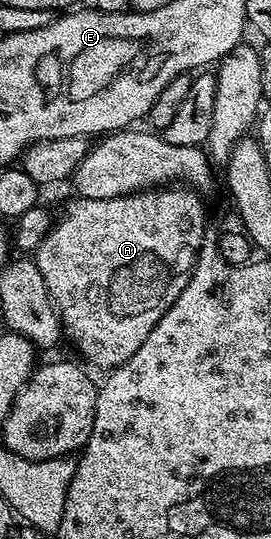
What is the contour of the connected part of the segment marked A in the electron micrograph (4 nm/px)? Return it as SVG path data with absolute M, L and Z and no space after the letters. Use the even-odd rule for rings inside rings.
M159 186L148 188L145 192L133 192L130 196L117 196L103 200L73 198L74 200L67 202L62 217L59 220L57 217L53 221L49 234L44 238L44 242L40 242L38 251L33 253L32 259L37 264L40 274L44 274L48 294L54 300L54 307L58 309L58 317L62 320L65 335L68 340L70 336L71 342L78 347L79 354L83 356L81 359L87 365L95 364L98 368L113 370L124 362L128 362L128 358L132 358L132 354L136 354L136 350L140 350L140 346L144 346L144 338L148 338L148 334L152 334L152 326L156 326L156 322L160 322L160 318L164 318L164 314L173 306L176 298L180 298L180 290L184 290L194 269L194 263L198 261L200 246L208 236L206 212L202 209L202 200L198 196L201 195L197 191L186 186Z

